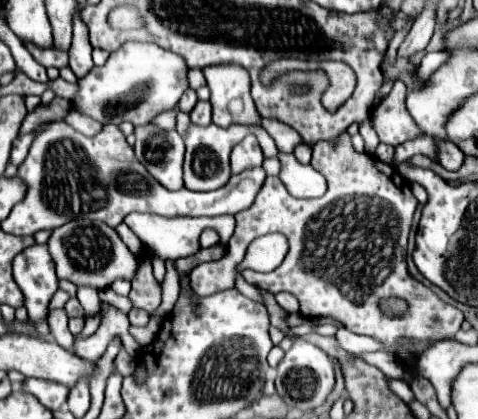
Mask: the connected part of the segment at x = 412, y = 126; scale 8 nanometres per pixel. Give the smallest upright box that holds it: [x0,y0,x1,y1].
[374,81,418,145]

